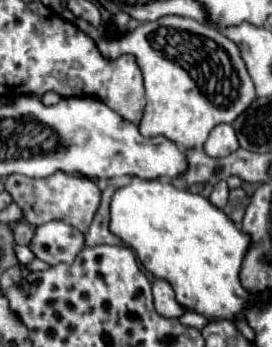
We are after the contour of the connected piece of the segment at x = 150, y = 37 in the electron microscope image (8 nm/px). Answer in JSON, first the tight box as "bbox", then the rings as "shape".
{"bbox":[75,17,256,149],"shape":[[[162,17],[138,25],[120,39],[98,41],[98,28],[82,18],[75,24],[96,41],[106,57],[124,53],[136,57],[146,87],[146,109],[138,129],[146,137],[164,135],[186,149],[200,149],[216,125],[232,123],[256,97],[238,45],[214,27],[186,17]]]}

